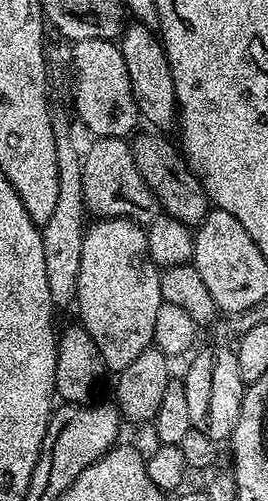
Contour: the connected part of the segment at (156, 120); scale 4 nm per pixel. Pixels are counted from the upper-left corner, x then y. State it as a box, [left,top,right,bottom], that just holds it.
[117,23,177,131]

